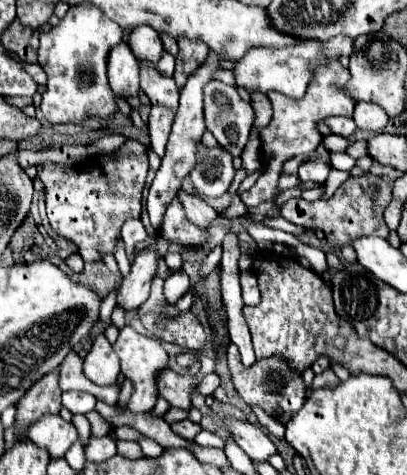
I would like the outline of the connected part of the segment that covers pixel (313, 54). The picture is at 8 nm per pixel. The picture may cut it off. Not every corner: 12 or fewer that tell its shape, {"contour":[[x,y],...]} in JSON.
{"contour":[[354,40],[250,48],[232,68],[246,92],[302,98],[318,64]]}

